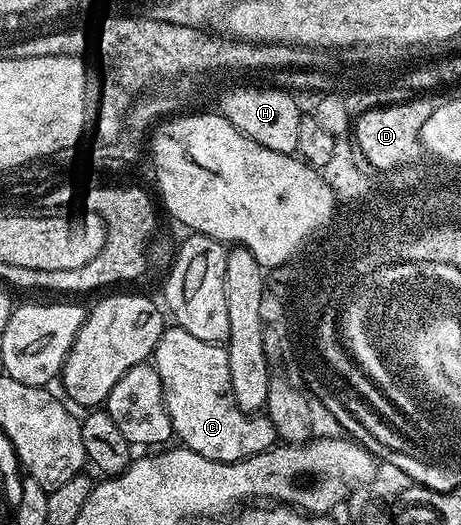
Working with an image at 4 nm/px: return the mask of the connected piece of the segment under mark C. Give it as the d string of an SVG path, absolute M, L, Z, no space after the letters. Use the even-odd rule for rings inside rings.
M169 325L155 345L151 362L159 373L159 381L163 381L163 401L180 446L189 447L199 453L199 457L207 457L216 463L240 463L261 451L268 451L278 442L277 431L269 418L261 413L249 414L239 409L231 389L231 365L227 365L227 353L222 344L199 341L199 337L187 333L187 329Z

